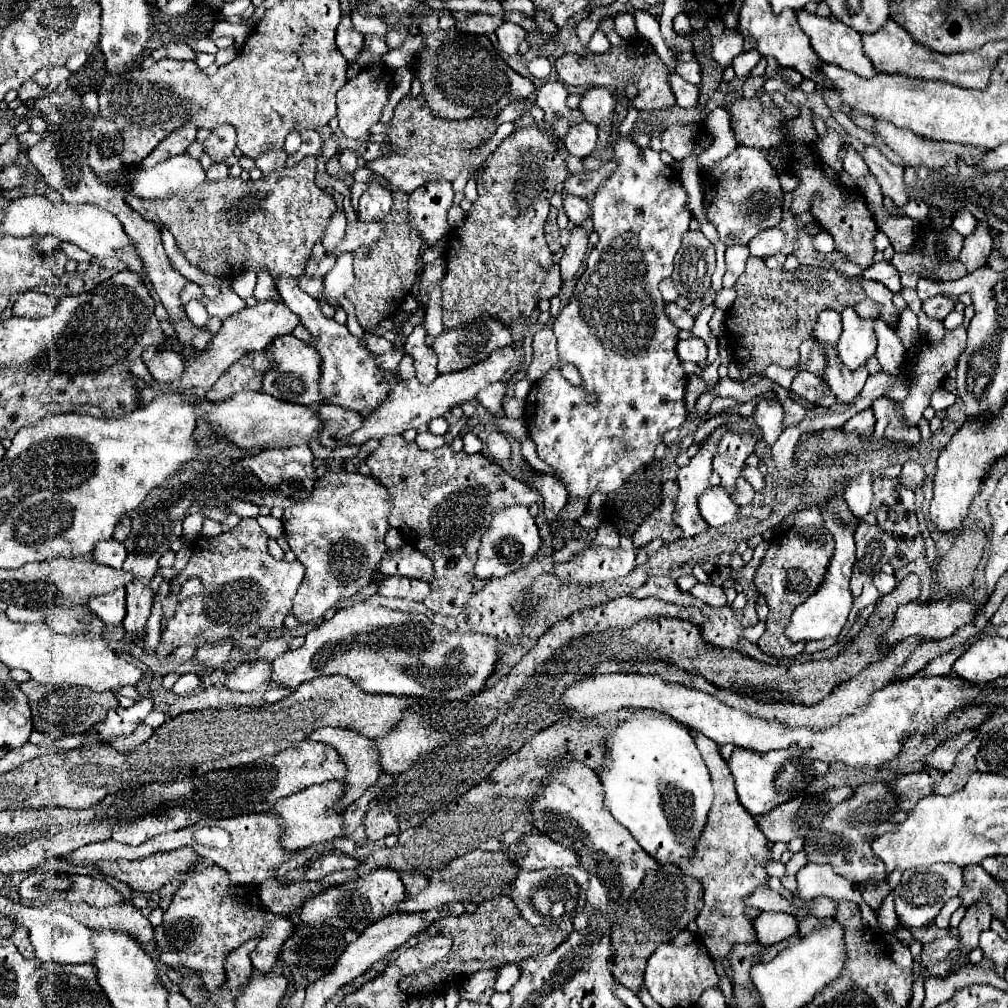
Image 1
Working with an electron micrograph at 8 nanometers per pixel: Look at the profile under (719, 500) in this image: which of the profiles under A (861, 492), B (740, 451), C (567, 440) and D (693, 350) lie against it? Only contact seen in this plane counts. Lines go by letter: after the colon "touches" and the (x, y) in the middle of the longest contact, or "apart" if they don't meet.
A: apart
B: touches (724, 489)
C: apart
D: apart

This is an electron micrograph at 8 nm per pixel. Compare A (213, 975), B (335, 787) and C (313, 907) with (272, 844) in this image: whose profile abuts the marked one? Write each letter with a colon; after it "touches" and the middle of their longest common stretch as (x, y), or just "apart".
A: touches (226, 873)
B: touches (281, 832)
C: apart

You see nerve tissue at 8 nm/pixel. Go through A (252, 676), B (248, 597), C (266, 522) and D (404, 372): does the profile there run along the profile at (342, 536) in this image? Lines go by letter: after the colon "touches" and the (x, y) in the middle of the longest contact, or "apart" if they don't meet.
A: apart
B: touches (299, 584)
C: touches (282, 525)
D: apart

